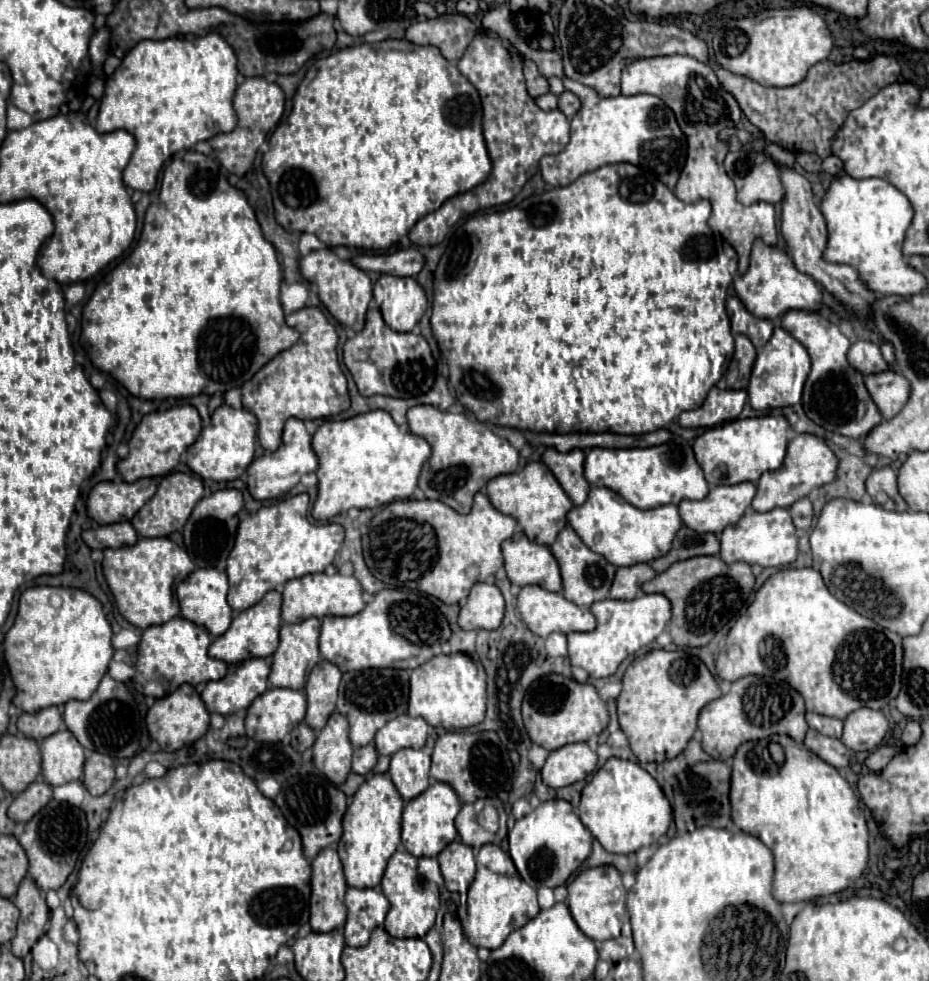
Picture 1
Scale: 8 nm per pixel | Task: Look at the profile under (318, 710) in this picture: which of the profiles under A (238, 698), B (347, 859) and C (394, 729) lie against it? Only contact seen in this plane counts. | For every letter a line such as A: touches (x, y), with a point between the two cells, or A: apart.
A: apart
B: apart
C: apart

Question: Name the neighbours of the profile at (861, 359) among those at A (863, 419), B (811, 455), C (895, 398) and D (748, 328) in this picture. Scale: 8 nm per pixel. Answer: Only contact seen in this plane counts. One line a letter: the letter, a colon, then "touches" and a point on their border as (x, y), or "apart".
A: touches (850, 362)
B: apart
C: touches (877, 373)
D: apart

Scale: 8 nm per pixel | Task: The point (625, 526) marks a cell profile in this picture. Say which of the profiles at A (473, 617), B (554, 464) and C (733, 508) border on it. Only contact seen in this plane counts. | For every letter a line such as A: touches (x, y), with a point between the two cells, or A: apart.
A: apart
B: touches (584, 500)
C: touches (679, 515)

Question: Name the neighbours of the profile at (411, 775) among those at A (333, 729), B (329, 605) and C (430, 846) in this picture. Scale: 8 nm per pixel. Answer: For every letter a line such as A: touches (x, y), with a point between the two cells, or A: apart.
A: apart
B: apart
C: touches (420, 793)

